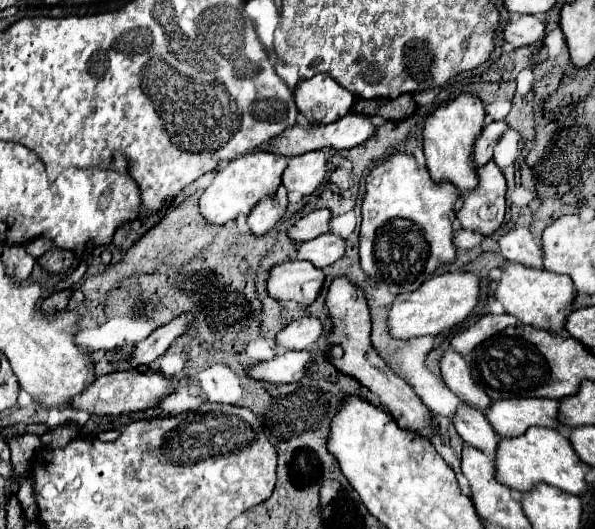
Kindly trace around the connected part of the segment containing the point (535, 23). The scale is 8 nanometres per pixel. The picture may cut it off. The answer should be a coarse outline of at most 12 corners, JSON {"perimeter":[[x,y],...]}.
{"perimeter":[[537,16],[513,18],[505,42],[515,48],[545,38],[547,24]]}

